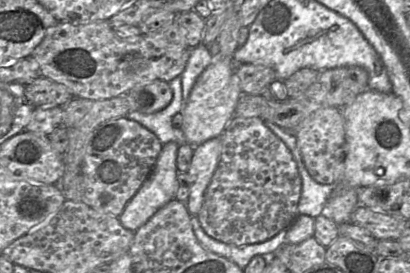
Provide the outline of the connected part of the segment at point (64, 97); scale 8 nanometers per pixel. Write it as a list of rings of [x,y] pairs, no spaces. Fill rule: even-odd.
[[[39,77],[31,84],[25,85],[28,101],[36,107],[64,107],[73,96],[62,84],[45,77]]]

